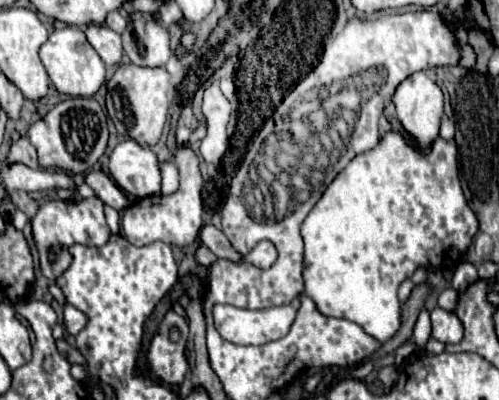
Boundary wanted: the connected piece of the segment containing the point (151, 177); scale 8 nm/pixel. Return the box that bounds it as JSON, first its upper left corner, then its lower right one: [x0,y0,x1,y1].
[110,139,160,199]

